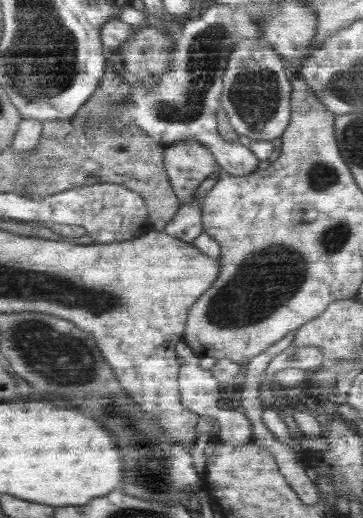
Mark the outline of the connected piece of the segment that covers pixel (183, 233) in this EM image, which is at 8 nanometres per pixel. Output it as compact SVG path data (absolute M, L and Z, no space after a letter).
M214 178L206 179L198 186L198 191L194 194L194 202L180 205L178 213L174 214L164 229L168 235L191 243L192 239L205 233L205 228L202 227L202 199L208 196L208 191L213 188L214 183Z

